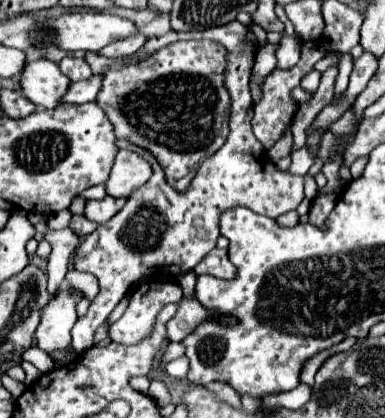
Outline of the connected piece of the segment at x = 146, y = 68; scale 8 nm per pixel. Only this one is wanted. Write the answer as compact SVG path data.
M177 41L139 63L129 63L121 69L109 69L103 75L103 91L97 95L97 103L111 119L117 139L127 139L133 145L149 149L165 169L167 183L173 187L177 179L185 177L191 169L195 169L195 165L211 157L229 135L231 97L225 89L225 69L227 49L221 43Z

